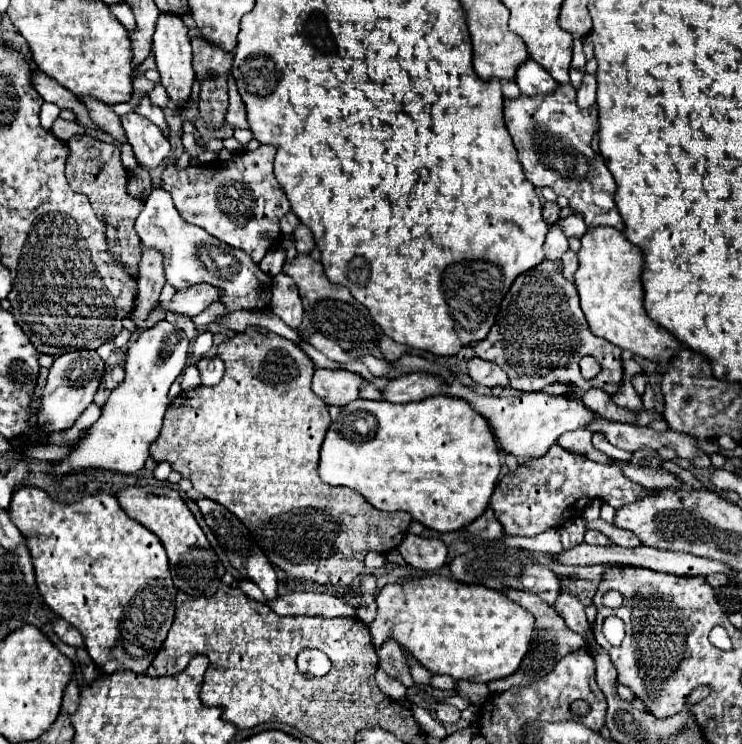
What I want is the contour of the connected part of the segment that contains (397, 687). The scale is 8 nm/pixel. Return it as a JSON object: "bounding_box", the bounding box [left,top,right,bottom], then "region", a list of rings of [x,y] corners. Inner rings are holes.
{"bounding_box":[375,670,407,700],"region":[[[377,670],[377,674],[375,674],[375,680],[377,680],[377,686],[379,686],[379,690],[385,694],[385,696],[389,696],[389,698],[393,698],[393,700],[399,700],[399,698],[405,698],[407,696],[407,688],[399,682],[399,680],[395,680],[395,678],[391,678],[389,674],[385,674],[385,670]]]}

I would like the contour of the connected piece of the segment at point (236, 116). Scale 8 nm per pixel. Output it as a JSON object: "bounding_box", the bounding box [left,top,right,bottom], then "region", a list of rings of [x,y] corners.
{"bounding_box":[225,76,249,128],"region":[[[229,76],[229,108],[227,108],[225,120],[233,128],[249,128],[249,124],[247,124],[247,112],[245,112],[245,106],[243,106],[241,96],[237,92],[237,86],[235,86],[233,76]]]}

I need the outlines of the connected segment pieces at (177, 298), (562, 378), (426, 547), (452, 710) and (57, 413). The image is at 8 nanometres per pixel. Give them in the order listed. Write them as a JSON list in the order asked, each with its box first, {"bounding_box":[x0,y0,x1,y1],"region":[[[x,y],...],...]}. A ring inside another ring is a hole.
[{"bounding_box":[157,284,221,316],"region":[[[197,284],[191,286],[187,290],[179,290],[175,292],[175,296],[171,298],[169,304],[157,304],[157,308],[165,310],[165,312],[179,312],[185,316],[197,316],[199,312],[203,312],[211,302],[219,300],[221,292],[215,290],[213,286],[207,284]]]},{"bounding_box":[471,260,623,396],"region":[[[545,260],[529,272],[523,272],[503,298],[489,336],[481,342],[473,342],[471,346],[479,358],[501,366],[509,376],[509,386],[521,392],[561,382],[599,388],[613,396],[623,380],[621,348],[605,342],[589,330],[579,306],[575,284],[563,278],[563,266],[559,260]],[[583,356],[597,358],[601,366],[599,376],[589,382],[579,374],[579,360]]]},{"bounding_box":[397,534,447,570],"region":[[[407,534],[397,548],[403,560],[417,570],[441,568],[447,558],[447,548],[439,538],[423,538],[423,536]]]},{"bounding_box":[437,704,461,724],"region":[[[437,704],[437,718],[443,724],[455,724],[461,718],[461,712],[451,704]]]},{"bounding_box":[35,350,105,432],"region":[[[75,350],[55,358],[55,362],[49,368],[47,384],[37,406],[35,428],[43,432],[69,430],[75,424],[75,420],[83,414],[83,410],[93,402],[103,372],[105,372],[105,362],[97,356],[95,350]]]}]

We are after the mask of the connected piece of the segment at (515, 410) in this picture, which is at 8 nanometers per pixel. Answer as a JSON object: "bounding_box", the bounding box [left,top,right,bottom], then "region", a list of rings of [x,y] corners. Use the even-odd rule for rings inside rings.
{"bounding_box":[385,356,597,464],"region":[[[419,356],[399,358],[397,362],[393,362],[393,368],[385,378],[397,378],[401,374],[413,374],[413,372],[439,376],[447,384],[443,394],[453,398],[463,398],[475,412],[479,412],[491,426],[491,432],[495,434],[499,448],[507,454],[513,454],[517,458],[517,464],[525,464],[527,460],[541,458],[563,432],[583,428],[587,422],[591,422],[593,416],[597,416],[595,412],[587,410],[579,400],[567,398],[567,396],[547,396],[543,392],[533,392],[533,394],[519,394],[519,396],[507,396],[507,398],[493,398],[493,396],[477,394],[469,390],[465,384],[461,384],[447,368]]]}

